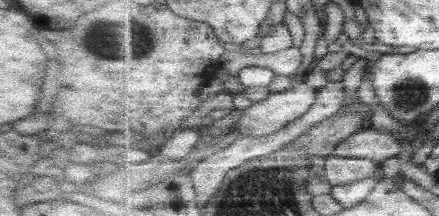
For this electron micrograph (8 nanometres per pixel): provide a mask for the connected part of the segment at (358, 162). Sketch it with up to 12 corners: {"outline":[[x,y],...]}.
{"outline":[[331,155],[325,178],[344,186],[373,177],[382,169],[371,159]]}

